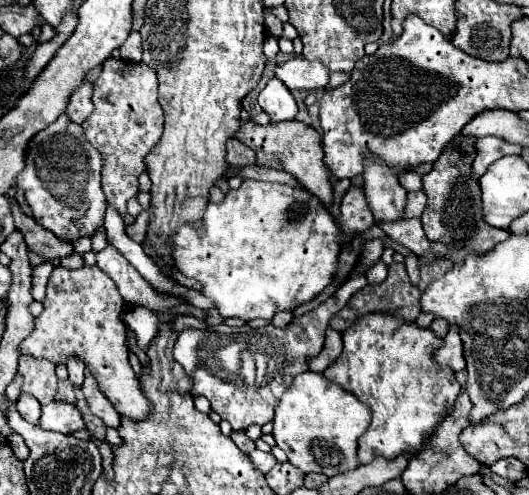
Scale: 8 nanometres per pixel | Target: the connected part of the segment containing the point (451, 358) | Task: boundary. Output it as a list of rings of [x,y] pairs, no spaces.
[[[452,325],[444,337],[444,345],[440,349],[434,351],[432,359],[440,365],[440,367],[450,367],[452,371],[462,371],[466,369],[464,357],[462,357],[462,341],[458,335],[458,327]]]

